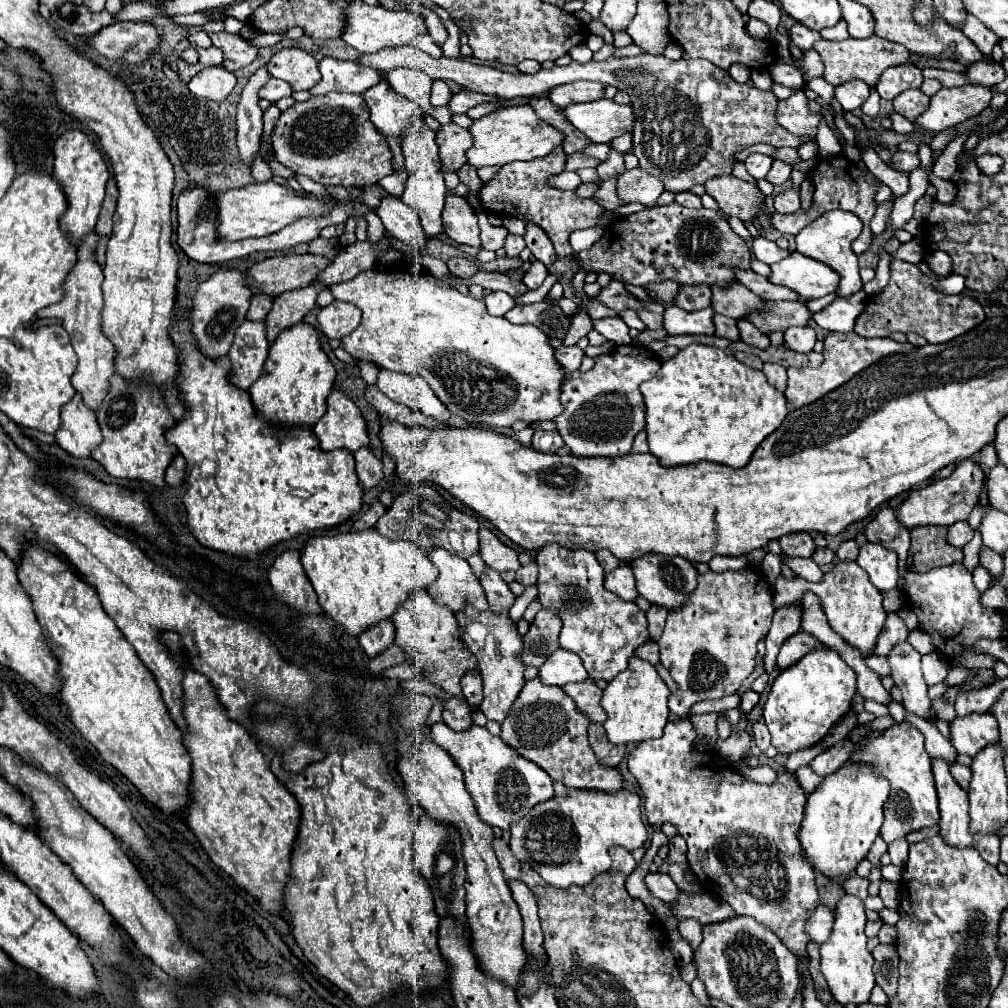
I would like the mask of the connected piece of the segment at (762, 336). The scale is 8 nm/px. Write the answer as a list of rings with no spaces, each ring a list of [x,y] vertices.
[[[740,319],[738,321],[738,329],[740,329],[740,339],[748,345],[754,345],[754,347],[768,347],[770,345],[770,339],[766,333],[762,333],[756,325],[752,325],[750,321],[746,319]]]

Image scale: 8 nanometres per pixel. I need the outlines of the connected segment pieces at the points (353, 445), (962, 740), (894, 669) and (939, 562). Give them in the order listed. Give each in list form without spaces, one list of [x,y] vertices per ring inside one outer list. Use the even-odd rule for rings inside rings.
[[[338,387],[328,397],[328,409],[314,425],[314,433],[320,439],[324,451],[348,449],[356,451],[368,445],[368,429],[358,405]]]
[[[976,713],[976,717],[956,717],[950,723],[950,735],[954,749],[970,757],[976,757],[980,749],[996,745],[1000,741],[998,723],[992,713]]]
[[[898,643],[888,653],[888,663],[890,663],[890,677],[902,691],[904,699],[902,705],[914,715],[928,719],[928,709],[932,703],[926,695],[928,685],[922,677],[920,657],[922,655],[910,643]]]
[[[918,527],[912,529],[912,547],[908,553],[908,567],[918,573],[926,573],[936,567],[960,563],[964,559],[962,549],[946,541],[948,527]]]

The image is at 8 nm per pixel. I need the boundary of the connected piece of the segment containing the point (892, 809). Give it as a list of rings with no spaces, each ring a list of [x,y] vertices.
[[[904,721],[886,729],[882,737],[870,739],[860,751],[856,751],[852,755],[852,761],[876,765],[876,771],[884,775],[892,785],[888,803],[884,805],[884,823],[880,829],[886,843],[892,843],[912,831],[936,825],[940,821],[938,797],[930,769],[930,755],[924,749],[924,735],[916,727]]]

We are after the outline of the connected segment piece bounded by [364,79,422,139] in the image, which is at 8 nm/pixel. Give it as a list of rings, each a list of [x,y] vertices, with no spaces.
[[[384,79],[380,81],[380,85],[364,91],[364,99],[370,109],[370,119],[384,139],[400,139],[412,125],[412,119],[422,117],[420,109],[406,97],[392,93]]]

